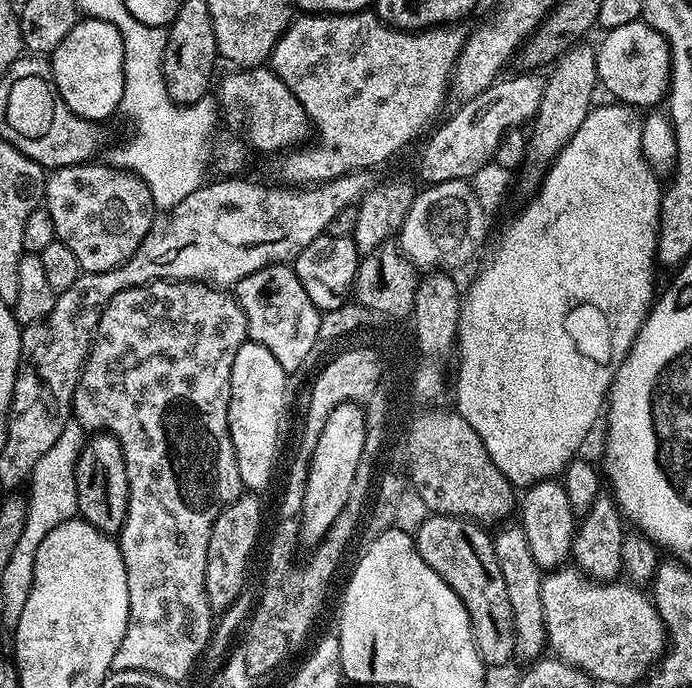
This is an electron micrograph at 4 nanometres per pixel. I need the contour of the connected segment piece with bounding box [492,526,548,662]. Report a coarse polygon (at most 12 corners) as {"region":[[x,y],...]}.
{"region":[[519,526],[492,545],[514,614],[516,656],[535,661],[548,639],[542,569]]}

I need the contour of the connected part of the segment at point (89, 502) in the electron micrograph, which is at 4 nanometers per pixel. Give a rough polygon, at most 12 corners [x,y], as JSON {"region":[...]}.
{"region":[[115,436],[85,439],[76,510],[97,532],[128,516],[124,451]]}

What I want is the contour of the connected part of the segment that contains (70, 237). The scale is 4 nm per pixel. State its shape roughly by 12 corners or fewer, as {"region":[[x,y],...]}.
{"region":[[85,162],[47,177],[81,273],[127,262],[158,215],[141,176]]}

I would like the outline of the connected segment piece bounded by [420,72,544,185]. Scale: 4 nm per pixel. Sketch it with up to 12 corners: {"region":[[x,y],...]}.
{"region":[[522,72],[460,105],[420,152],[429,185],[468,180],[535,117],[544,80]]}

